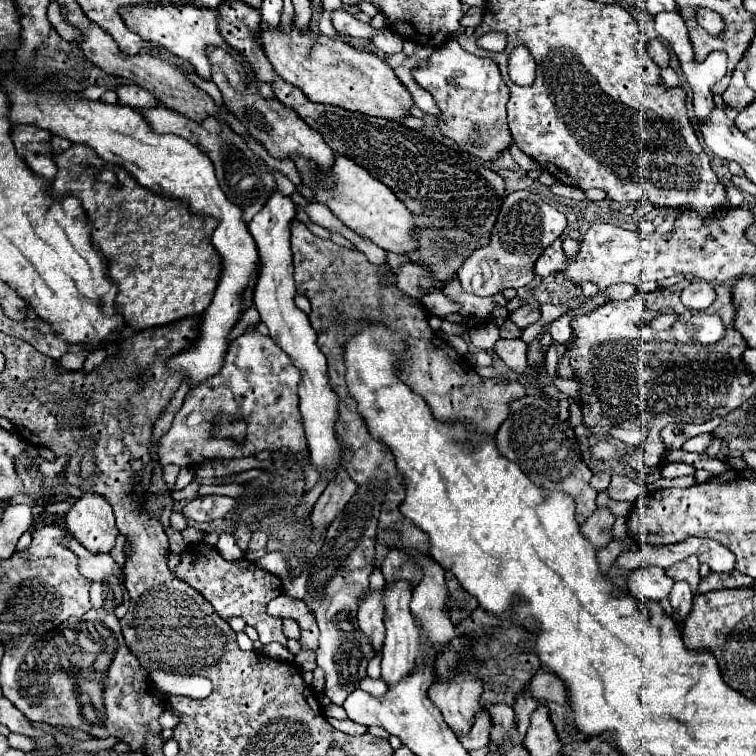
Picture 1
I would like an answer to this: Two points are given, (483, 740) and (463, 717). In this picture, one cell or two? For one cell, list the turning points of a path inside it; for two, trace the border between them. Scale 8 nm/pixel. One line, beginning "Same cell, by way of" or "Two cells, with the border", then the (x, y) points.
Two cells, with the border (458, 737), (462, 735), (467, 735), (471, 731), (472, 725), (475, 721), (475, 716), (479, 715), (479, 712), (481, 712), (482, 709)

